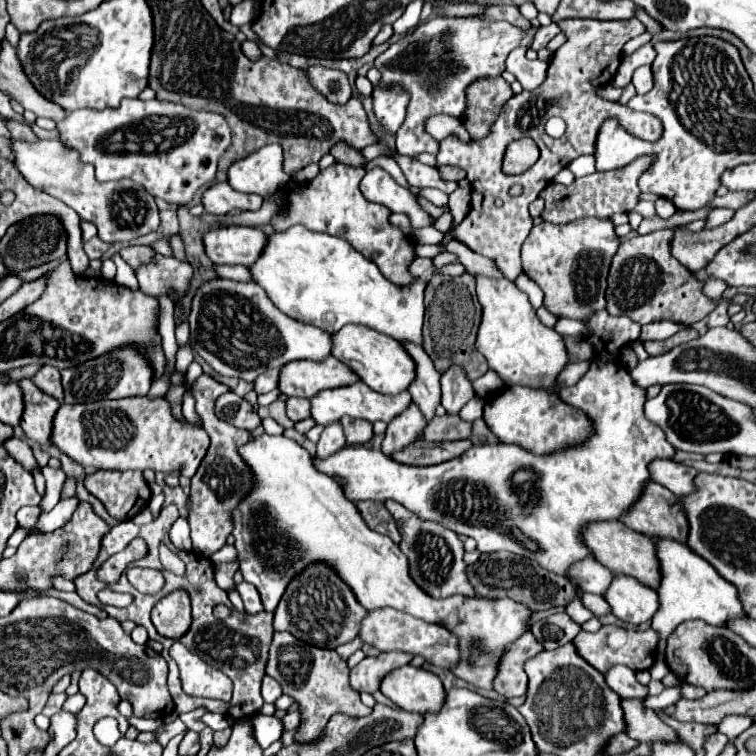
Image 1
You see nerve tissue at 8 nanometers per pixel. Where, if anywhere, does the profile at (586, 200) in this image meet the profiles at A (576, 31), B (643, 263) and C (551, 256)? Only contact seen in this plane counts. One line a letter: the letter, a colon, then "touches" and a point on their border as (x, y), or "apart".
A: touches (544, 187)
B: apart
C: touches (576, 219)

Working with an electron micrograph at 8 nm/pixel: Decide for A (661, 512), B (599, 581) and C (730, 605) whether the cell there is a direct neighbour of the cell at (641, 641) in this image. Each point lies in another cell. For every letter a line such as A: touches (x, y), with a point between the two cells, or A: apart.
A: apart
B: apart
C: touches (655, 631)

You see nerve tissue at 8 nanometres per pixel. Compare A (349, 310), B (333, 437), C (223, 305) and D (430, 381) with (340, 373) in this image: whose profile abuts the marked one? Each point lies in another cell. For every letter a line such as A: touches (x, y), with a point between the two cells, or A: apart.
A: apart
B: apart
C: touches (305, 359)
D: apart

